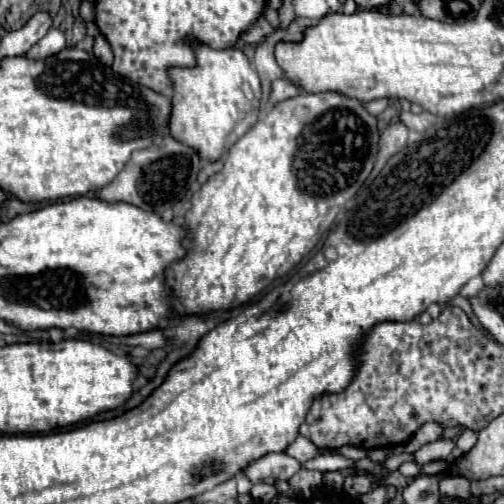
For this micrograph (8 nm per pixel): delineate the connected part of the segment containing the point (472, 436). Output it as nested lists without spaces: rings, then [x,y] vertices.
[[[463,430],[463,434],[457,440],[457,448],[463,452],[469,452],[477,444],[477,434],[471,430]]]

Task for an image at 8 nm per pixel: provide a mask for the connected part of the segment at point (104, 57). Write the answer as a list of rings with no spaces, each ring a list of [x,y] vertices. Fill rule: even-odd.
[[[97,36],[95,38],[95,58],[101,60],[103,64],[113,64],[113,52],[111,52],[111,46],[107,44],[107,40],[103,36]]]

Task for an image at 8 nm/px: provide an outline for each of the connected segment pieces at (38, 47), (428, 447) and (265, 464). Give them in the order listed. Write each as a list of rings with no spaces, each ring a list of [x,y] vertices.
[[[51,28],[35,46],[31,46],[31,50],[27,52],[29,58],[47,58],[47,56],[53,56],[57,52],[61,52],[65,48],[65,34],[57,28]]]
[[[437,440],[437,442],[425,444],[423,448],[419,448],[419,450],[413,454],[413,462],[419,464],[419,466],[425,466],[425,464],[429,464],[429,462],[433,462],[433,460],[447,458],[453,448],[455,448],[455,444],[453,444],[451,440]]]
[[[279,452],[279,454],[267,454],[261,456],[259,460],[255,460],[255,464],[249,464],[247,468],[243,468],[243,474],[253,482],[267,482],[267,484],[275,484],[279,478],[281,480],[289,480],[295,472],[299,472],[301,464]]]

